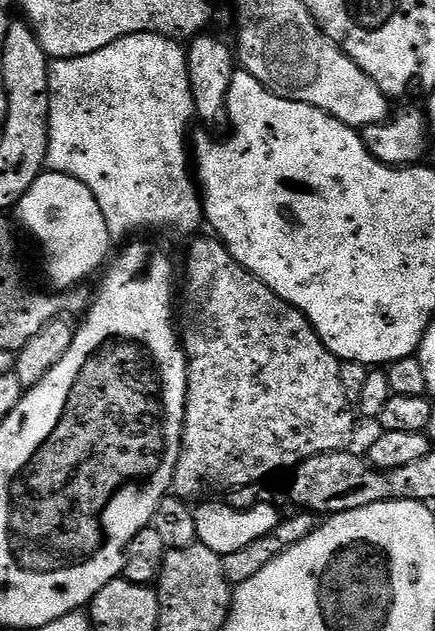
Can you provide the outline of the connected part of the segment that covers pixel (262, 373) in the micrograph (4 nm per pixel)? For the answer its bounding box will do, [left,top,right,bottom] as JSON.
[171,236,352,504]

